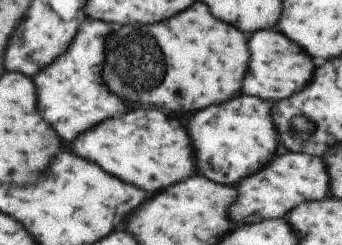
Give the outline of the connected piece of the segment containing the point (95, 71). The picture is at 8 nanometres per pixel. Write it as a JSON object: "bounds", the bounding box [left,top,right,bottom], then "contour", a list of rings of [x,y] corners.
{"bounds":[33,19,129,141],"contour":[[[86,19],[77,28],[76,36],[65,53],[33,77],[33,83],[37,85],[37,109],[65,141],[73,141],[85,129],[92,128],[107,117],[121,117],[129,111],[129,105],[103,83],[102,73],[106,70],[103,39],[109,33],[113,33],[109,22]]]}

